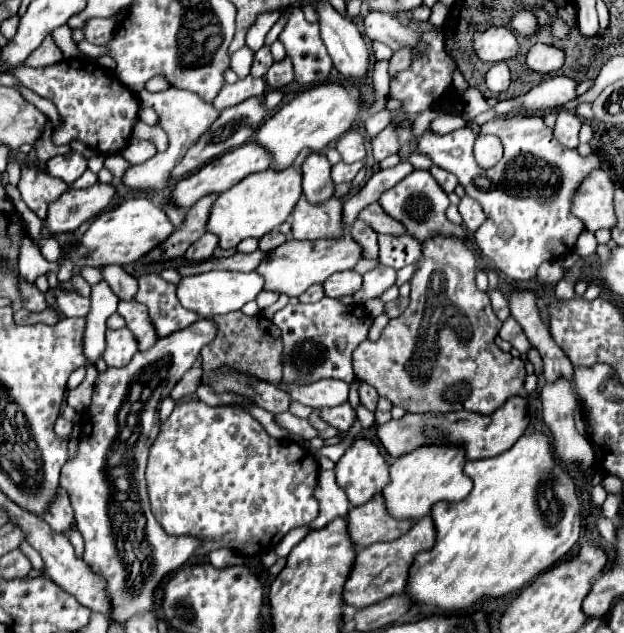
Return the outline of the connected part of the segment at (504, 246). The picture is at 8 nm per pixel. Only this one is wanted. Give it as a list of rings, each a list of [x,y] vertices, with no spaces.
[[[505,115],[495,117],[489,123],[481,125],[481,133],[491,133],[501,139],[503,145],[503,159],[489,169],[477,165],[473,157],[473,143],[477,133],[469,127],[451,131],[447,135],[439,135],[435,131],[425,131],[417,139],[417,153],[427,153],[433,163],[449,173],[453,173],[459,183],[465,187],[465,193],[481,203],[487,221],[475,231],[475,243],[485,257],[489,257],[507,277],[515,281],[529,281],[537,275],[537,269],[545,261],[559,261],[561,255],[573,253],[579,235],[585,231],[585,223],[571,213],[571,199],[579,189],[579,183],[595,169],[601,167],[601,161],[595,153],[581,157],[577,149],[563,147],[553,137],[553,131],[545,125],[543,117],[539,115]]]

